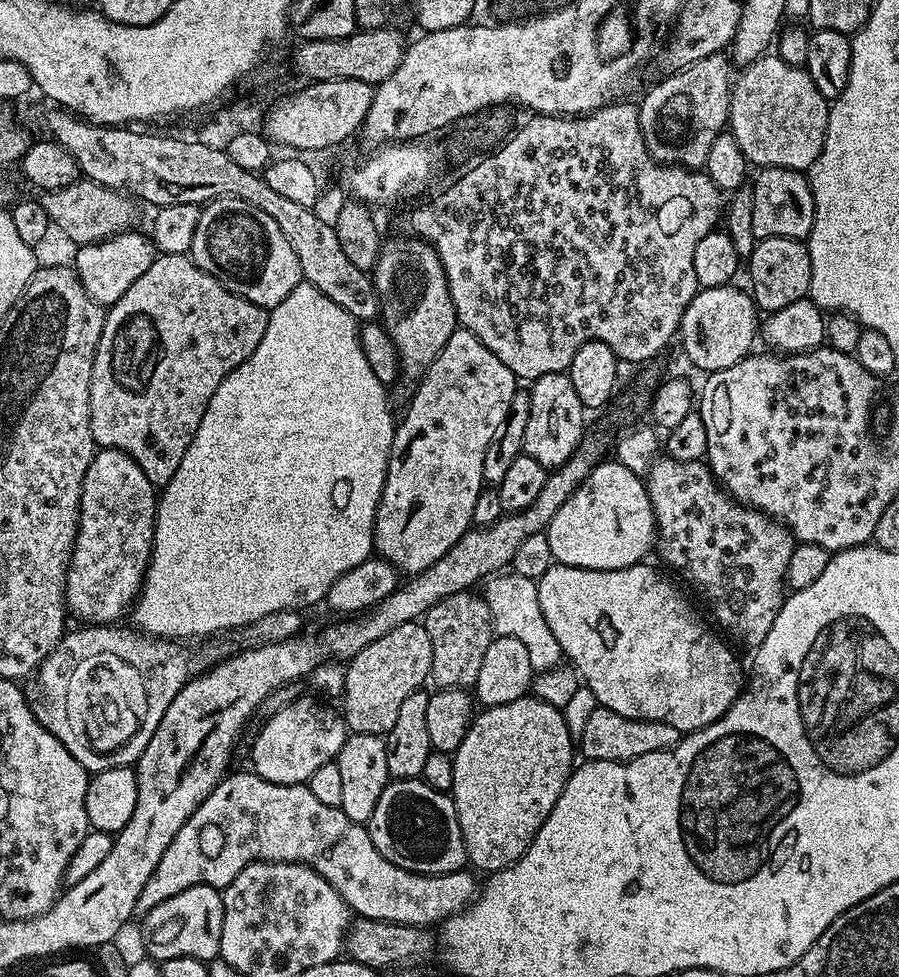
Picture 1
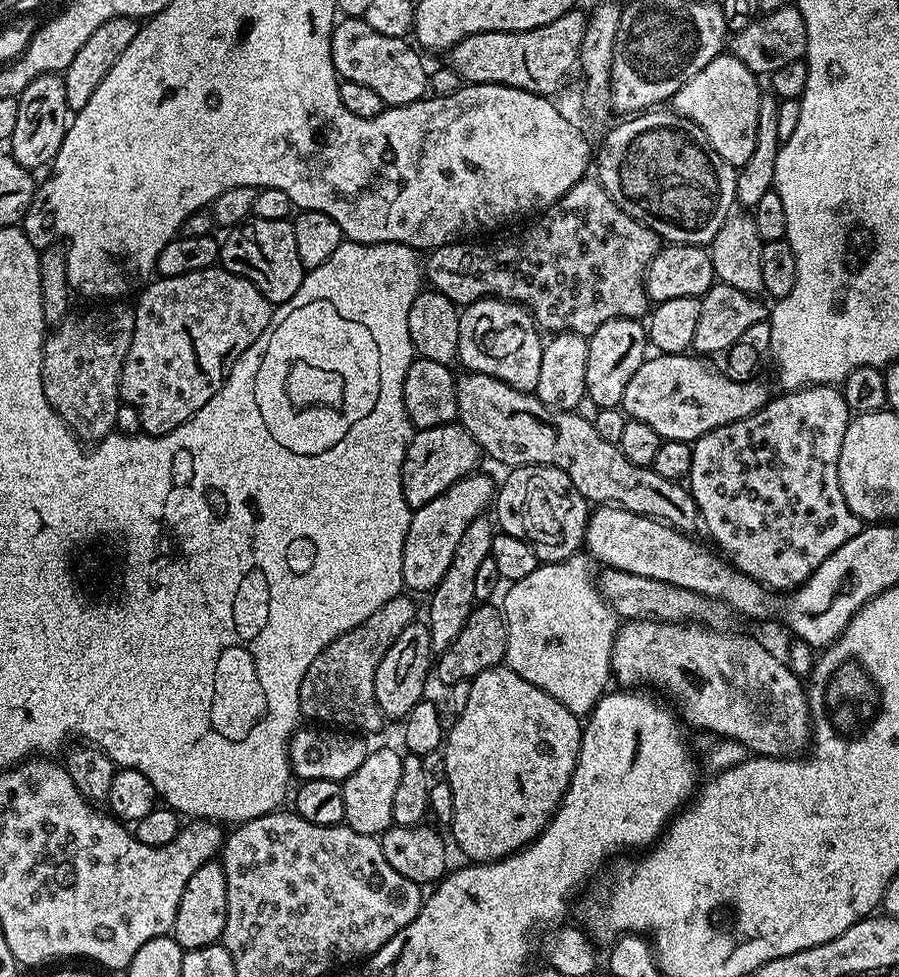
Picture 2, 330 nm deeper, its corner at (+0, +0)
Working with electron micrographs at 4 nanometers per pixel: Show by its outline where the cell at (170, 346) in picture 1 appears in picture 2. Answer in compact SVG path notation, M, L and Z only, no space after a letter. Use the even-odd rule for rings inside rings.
M222 266L203 268L202 270L194 270L177 276L160 276L153 279L144 290L145 292L140 296L140 301L134 304L136 313L134 334L132 335L130 350L126 354L126 362L122 366L122 374L120 375L120 398L123 403L134 406L134 410L138 410L141 429L147 435L164 436L170 430L182 426L182 422L186 422L194 413L202 410L202 406L206 406L206 402L210 402L210 398L214 398L214 394L218 394L218 390L224 384L224 379L228 376L229 368L260 337L262 330L266 330L274 308L245 276L236 276L233 272L227 272Z

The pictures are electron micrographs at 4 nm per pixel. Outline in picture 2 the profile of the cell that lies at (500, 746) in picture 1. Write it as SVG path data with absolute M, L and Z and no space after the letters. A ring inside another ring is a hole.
M506 666L482 670L482 674L474 677L467 685L467 688L468 697L464 700L464 709L461 710L460 717L453 724L450 724L446 732L446 739L442 745L442 757L444 756L443 779L454 794L454 814L452 815L450 831L452 831L453 838L456 839L457 846L468 855L467 859L469 861L491 862L501 860L504 856L512 856L519 852L521 848L531 844L539 836L541 830L547 826L556 809L560 807L560 799L563 798L570 786L578 762L582 720L581 717L571 713L562 702L555 700L550 693L543 692L538 686L526 682L526 678L514 674L514 670L510 670Z

